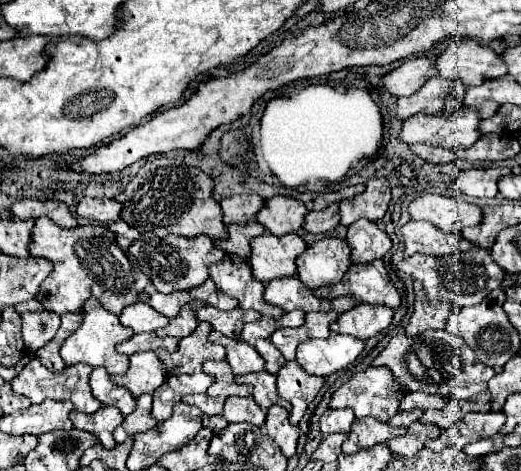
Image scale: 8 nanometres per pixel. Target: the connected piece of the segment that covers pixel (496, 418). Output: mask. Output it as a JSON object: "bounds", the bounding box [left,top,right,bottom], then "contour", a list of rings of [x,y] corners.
{"bounds":[483,413,505,437],"contour":[[[483,413],[483,437],[491,437],[491,435],[495,435],[499,429],[501,429],[501,425],[505,423],[505,415],[503,413]]]}

